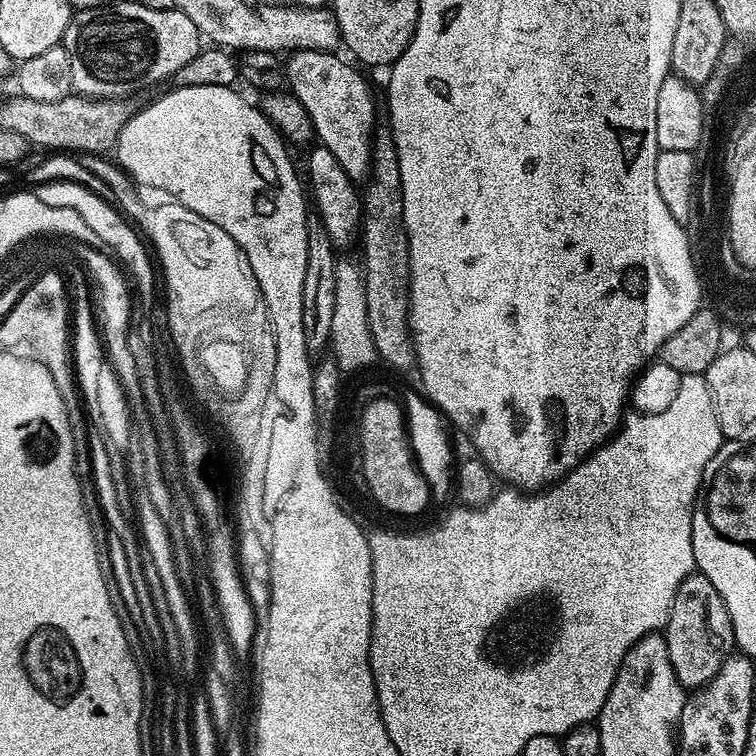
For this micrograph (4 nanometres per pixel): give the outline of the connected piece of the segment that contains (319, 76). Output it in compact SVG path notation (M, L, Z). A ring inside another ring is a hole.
M303 48L287 57L286 84L291 95L296 96L298 102L302 102L306 114L310 114L312 130L319 147L330 150L330 154L334 154L334 158L338 158L342 170L346 170L346 174L353 182L364 182L367 181L372 170L372 142L374 139L372 127L376 124L376 100L372 97L371 86L359 72L361 69L355 63L352 64L347 64L336 52L319 52Z

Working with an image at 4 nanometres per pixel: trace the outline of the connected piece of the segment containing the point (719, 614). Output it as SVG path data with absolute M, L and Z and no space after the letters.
M698 570L686 577L678 588L678 594L674 594L674 606L666 625L666 639L674 672L686 690L703 688L714 678L714 674L718 674L718 670L722 670L722 662L733 655L736 639L726 602L722 602L722 594L718 594L714 582Z

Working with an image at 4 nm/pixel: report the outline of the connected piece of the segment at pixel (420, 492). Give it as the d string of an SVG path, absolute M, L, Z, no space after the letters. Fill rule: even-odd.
M382 398L379 404L368 408L364 419L364 444L368 451L366 474L379 498L388 504L384 512L400 516L418 515L430 501L430 489L406 435L406 413L399 399Z

